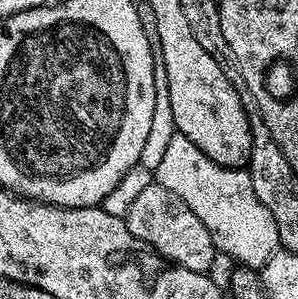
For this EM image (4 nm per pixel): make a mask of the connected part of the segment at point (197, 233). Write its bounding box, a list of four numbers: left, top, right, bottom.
[127,182,219,273]

